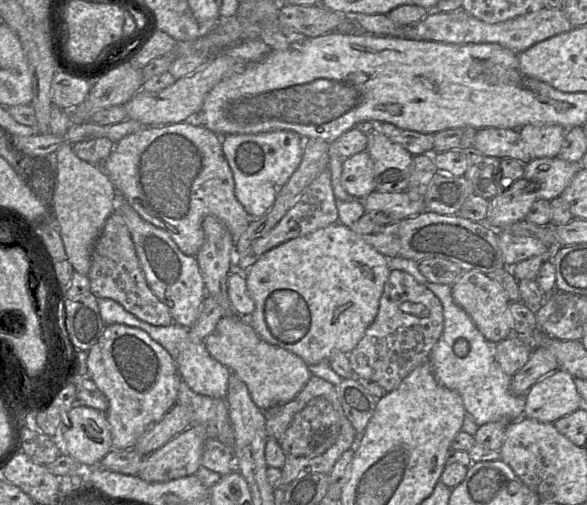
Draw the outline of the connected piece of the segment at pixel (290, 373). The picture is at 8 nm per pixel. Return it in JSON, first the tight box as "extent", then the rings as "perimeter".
{"extent":[204,314,312,411],"perimeter":[[[225,314],[205,339],[204,345],[212,358],[229,368],[247,385],[253,402],[262,411],[293,400],[312,376],[308,365],[299,356],[264,342],[248,319],[236,314]]]}

